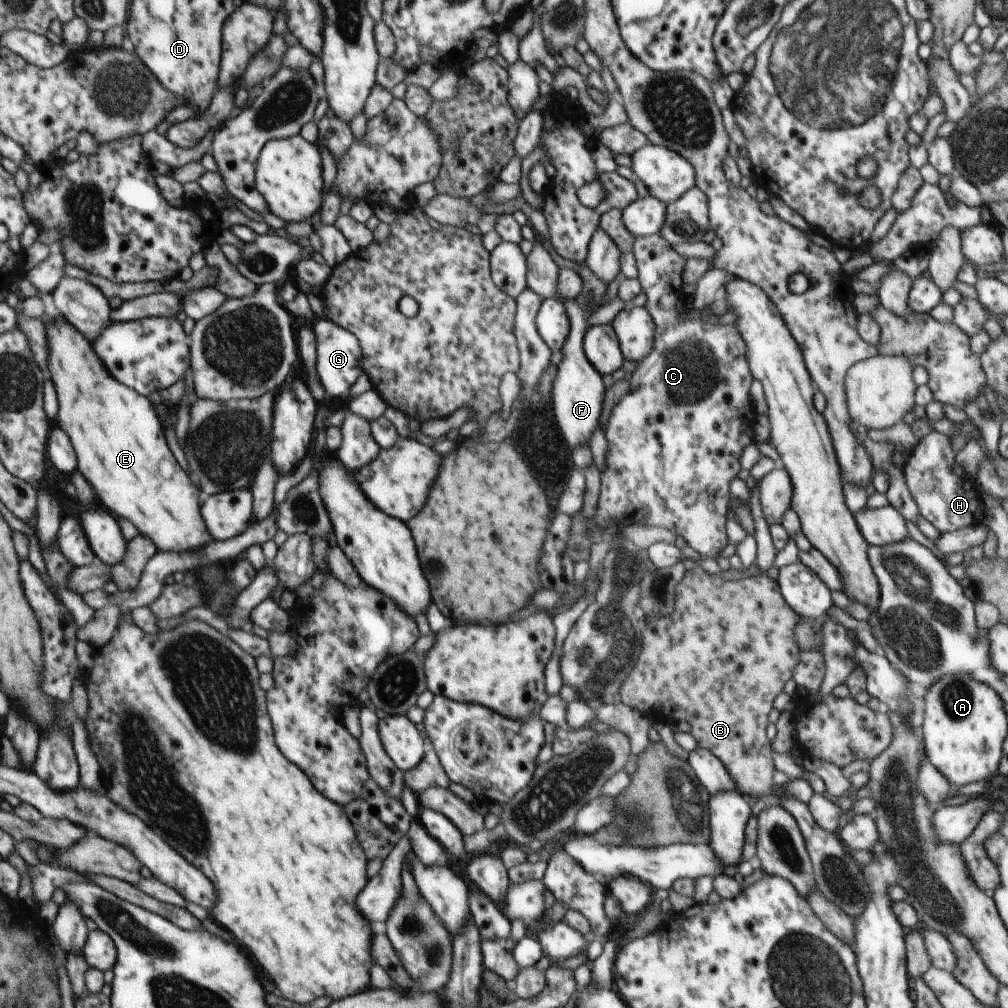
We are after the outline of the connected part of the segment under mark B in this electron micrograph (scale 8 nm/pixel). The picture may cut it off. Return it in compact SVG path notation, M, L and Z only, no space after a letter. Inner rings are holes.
M700 565L687 570L676 585L675 609L672 614L652 617L645 622L644 631L642 632L642 650L632 670L621 684L621 701L638 712L644 712L644 714L650 714L652 710L660 712L660 704L662 704L664 716L666 716L666 710L670 710L666 718L678 720L678 723L686 720L690 724L689 733L695 738L697 746L709 750L722 761L732 780L736 783L737 790L740 790L744 797L765 795L774 786L772 777L775 771L771 740L766 737L766 727L769 724L768 714L773 708L774 699L783 691L784 684L793 677L795 668L800 662L801 650L795 639L795 628L801 619L799 614L796 614L784 600L778 582L769 578L766 574L730 581L723 579L720 575L708 573Z

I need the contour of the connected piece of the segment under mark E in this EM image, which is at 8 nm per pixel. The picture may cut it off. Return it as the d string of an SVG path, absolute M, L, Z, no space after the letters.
M62 314L55 319L50 319L45 327L48 341L48 377L55 386L58 384L56 388L60 406L58 424L68 434L76 450L78 470L92 484L100 502L108 510L112 510L122 518L132 520L138 526L138 530L146 538L150 538L160 550L176 548L176 552L186 552L186 550L194 550L196 544L198 548L204 546L208 542L208 532L200 516L198 488L190 482L188 474L174 460L152 402L147 396L118 382L96 354L90 338L84 336Z

